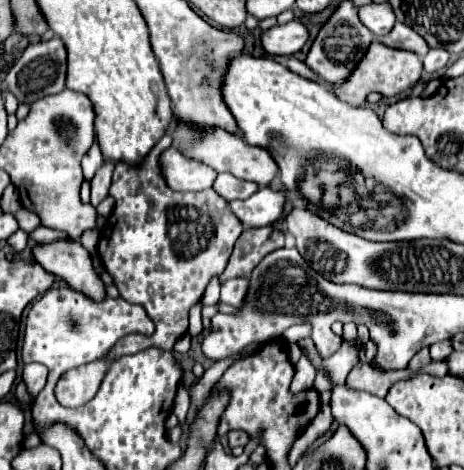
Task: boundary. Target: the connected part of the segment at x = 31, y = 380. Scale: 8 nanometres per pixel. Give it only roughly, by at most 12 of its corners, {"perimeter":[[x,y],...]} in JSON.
{"perimeter":[[26,364],[22,378],[32,396],[44,388],[48,368]]}

